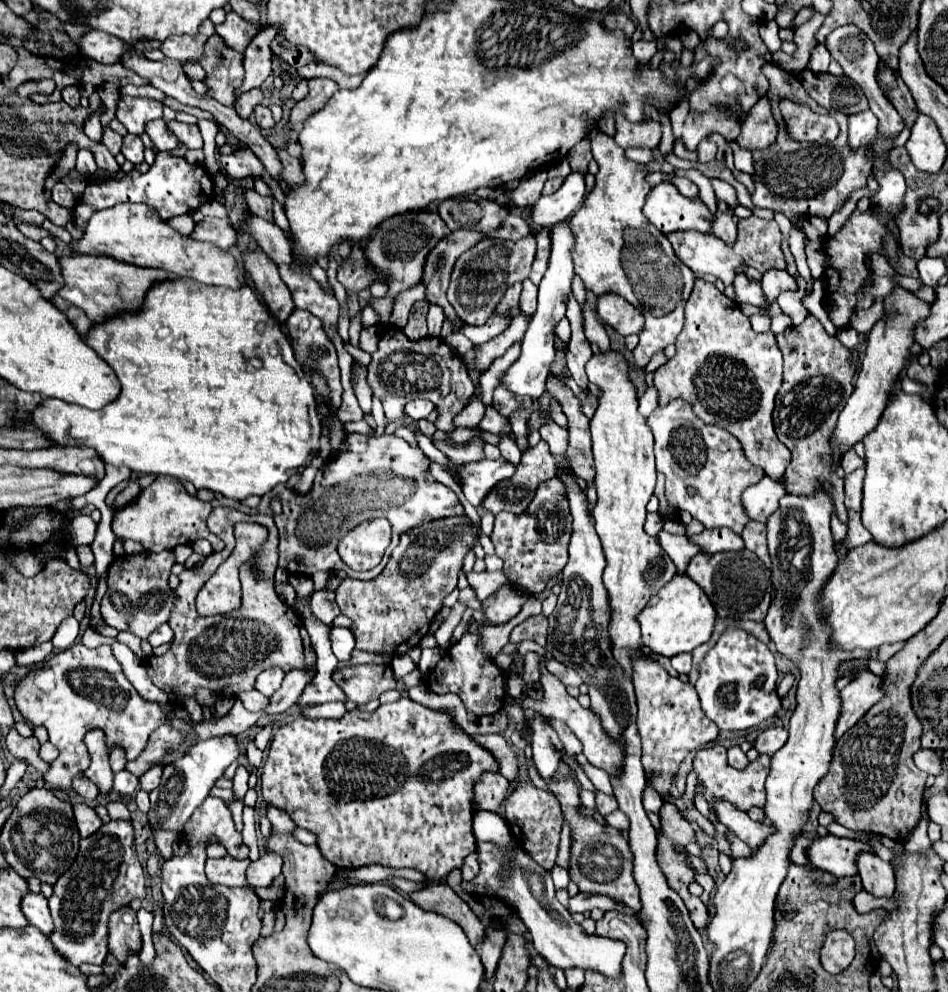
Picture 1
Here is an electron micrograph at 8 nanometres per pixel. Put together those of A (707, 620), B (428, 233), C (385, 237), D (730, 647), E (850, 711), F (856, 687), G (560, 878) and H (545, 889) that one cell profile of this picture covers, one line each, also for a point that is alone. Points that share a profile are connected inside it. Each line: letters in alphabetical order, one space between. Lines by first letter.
A
B C
D
E F
G
H

